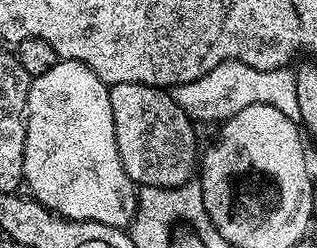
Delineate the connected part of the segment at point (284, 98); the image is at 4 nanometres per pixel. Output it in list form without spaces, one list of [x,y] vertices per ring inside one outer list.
[[[237,62],[223,63],[210,69],[210,73],[198,77],[198,81],[190,81],[175,88],[171,96],[188,114],[189,119],[198,122],[223,124],[224,120],[234,117],[234,113],[246,109],[246,105],[274,105],[274,109],[282,109],[286,117],[295,120],[300,118],[294,74],[282,67],[273,71],[263,71]]]

